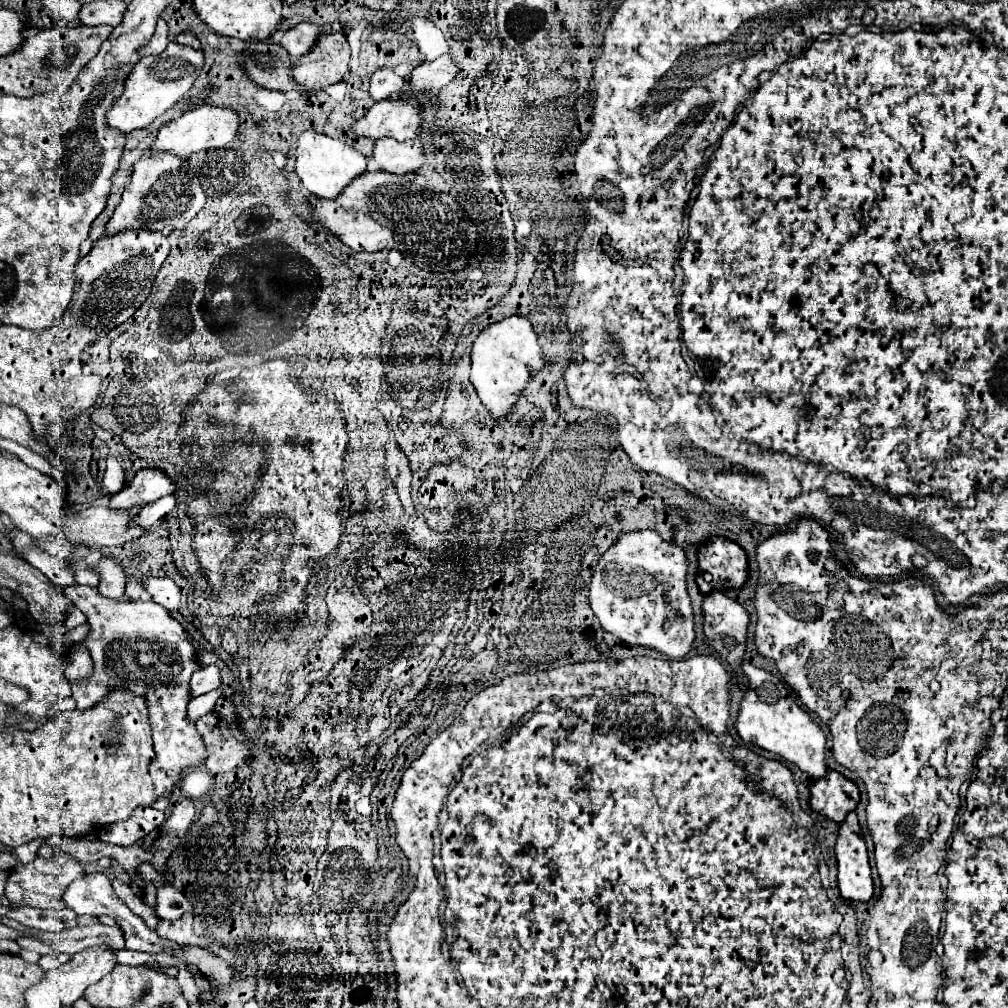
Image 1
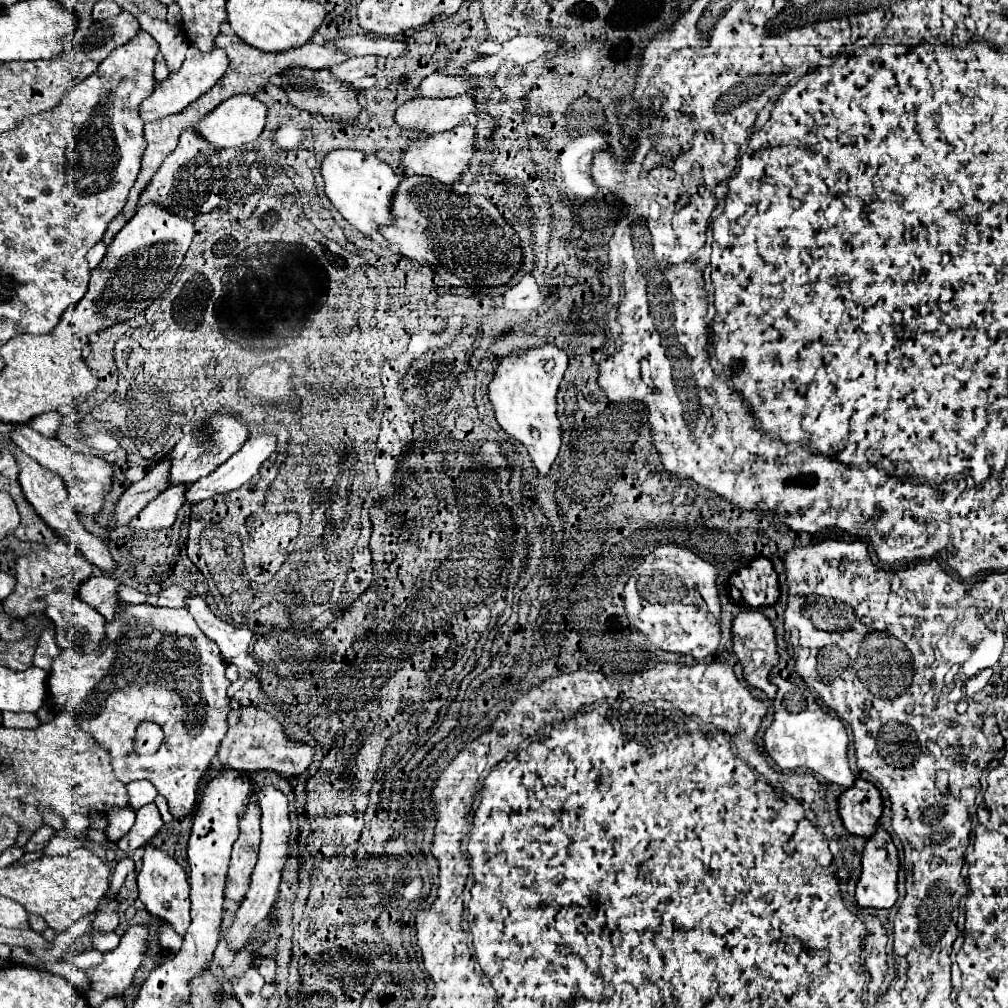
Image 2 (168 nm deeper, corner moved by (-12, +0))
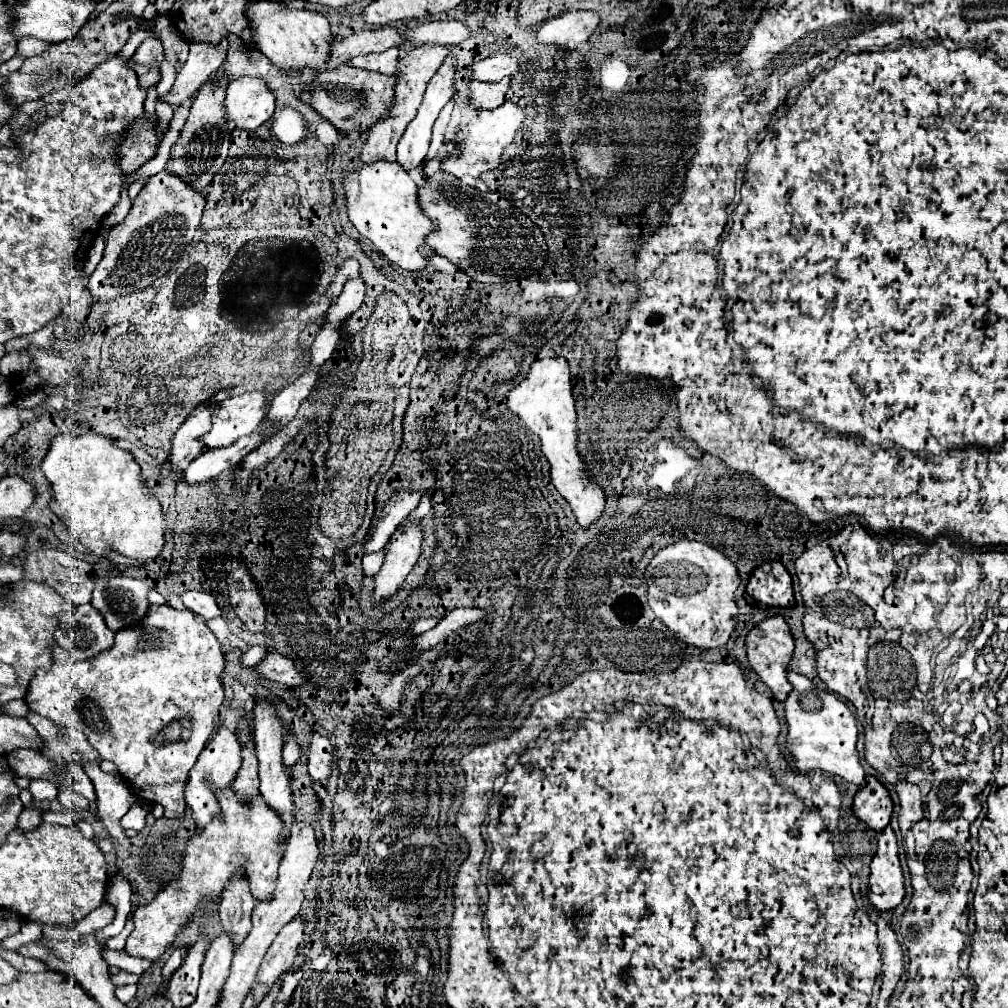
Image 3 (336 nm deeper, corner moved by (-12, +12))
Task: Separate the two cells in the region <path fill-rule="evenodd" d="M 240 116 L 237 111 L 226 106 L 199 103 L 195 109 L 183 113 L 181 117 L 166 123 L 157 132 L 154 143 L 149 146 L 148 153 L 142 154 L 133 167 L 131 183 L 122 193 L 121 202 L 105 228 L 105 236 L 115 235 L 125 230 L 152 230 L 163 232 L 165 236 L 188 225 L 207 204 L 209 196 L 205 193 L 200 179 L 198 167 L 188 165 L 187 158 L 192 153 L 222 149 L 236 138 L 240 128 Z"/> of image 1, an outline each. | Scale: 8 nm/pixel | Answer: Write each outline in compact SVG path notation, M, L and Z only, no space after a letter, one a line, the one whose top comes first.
M199 103L195 109L183 113L181 117L166 123L157 132L154 143L149 146L149 154L174 154L187 159L192 153L222 149L236 138L240 128L237 111L226 106Z
M142 154L133 167L131 183L122 193L121 202L105 228L105 236L125 230L152 230L165 236L188 225L207 204L198 167L174 154Z

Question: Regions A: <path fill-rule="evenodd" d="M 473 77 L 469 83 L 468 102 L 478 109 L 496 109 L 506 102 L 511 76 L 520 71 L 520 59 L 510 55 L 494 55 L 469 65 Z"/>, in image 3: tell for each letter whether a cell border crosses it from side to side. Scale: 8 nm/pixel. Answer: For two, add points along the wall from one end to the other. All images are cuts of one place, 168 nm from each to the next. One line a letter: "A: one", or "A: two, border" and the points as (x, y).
A: two, border (510, 77), (504, 76), (494, 81), (473, 80)

